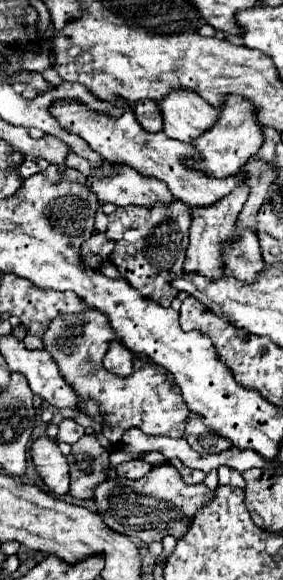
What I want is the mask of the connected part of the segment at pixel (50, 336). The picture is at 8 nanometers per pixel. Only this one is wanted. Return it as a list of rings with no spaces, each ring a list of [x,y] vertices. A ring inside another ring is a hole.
[[[84,309],[72,315],[58,315],[46,329],[42,343],[56,361],[64,381],[72,385],[76,395],[82,401],[94,399],[98,403],[104,419],[102,433],[110,445],[120,445],[124,431],[132,427],[146,435],[164,435],[174,439],[184,437],[184,419],[188,417],[188,409],[184,407],[178,387],[166,379],[162,366],[136,358],[133,373],[128,377],[108,373],[102,367],[106,349],[114,339],[116,335],[112,327],[108,327],[108,317],[96,309]]]

